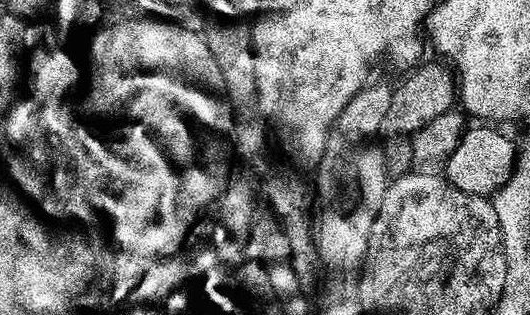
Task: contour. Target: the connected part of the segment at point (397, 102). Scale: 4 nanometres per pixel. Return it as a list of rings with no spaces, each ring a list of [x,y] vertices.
[[[421,62],[400,84],[395,84],[390,97],[390,109],[380,126],[380,134],[384,145],[384,166],[388,168],[389,176],[407,175],[412,171],[414,145],[412,135],[438,117],[438,113],[453,110],[458,99],[458,80],[451,68],[443,62]]]

